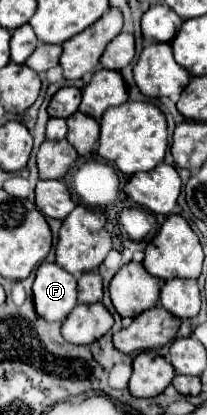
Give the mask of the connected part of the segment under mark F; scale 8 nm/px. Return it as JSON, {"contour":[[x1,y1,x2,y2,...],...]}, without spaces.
{"contour":[[42,262,34,280,36,312,50,322,62,322,76,302,76,278,56,262]]}

